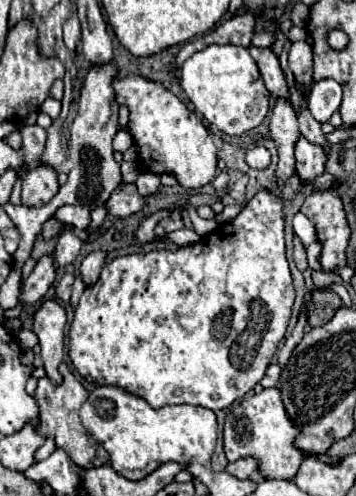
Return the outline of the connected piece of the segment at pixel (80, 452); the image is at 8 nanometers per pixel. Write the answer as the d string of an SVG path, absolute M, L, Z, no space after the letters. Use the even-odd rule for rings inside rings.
M65 362L59 366L59 372L63 376L63 384L55 386L47 378L41 378L37 384L37 390L33 394L33 398L37 400L39 410L41 410L41 424L39 424L37 432L43 436L51 436L55 440L55 446L65 450L69 460L85 470L85 468L91 468L91 462L95 460L95 450L97 450L97 442L93 442L93 436L81 426L81 420L77 414L81 404L87 398L87 390L83 388L83 384L79 380L75 380L75 376L69 372Z

